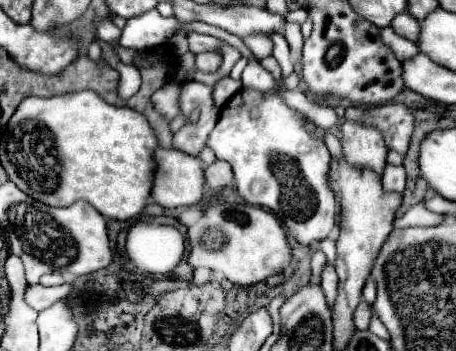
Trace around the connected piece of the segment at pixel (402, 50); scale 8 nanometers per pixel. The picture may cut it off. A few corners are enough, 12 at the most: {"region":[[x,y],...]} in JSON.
{"region":[[390,27],[380,29],[382,43],[398,61],[418,55],[416,43]]}

